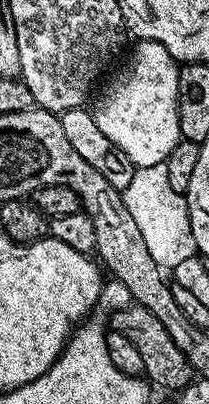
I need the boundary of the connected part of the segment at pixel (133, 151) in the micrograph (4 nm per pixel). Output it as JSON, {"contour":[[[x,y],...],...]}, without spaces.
{"contour":[[[138,40],[135,43],[134,53],[130,61],[115,74],[106,88],[106,93],[98,100],[98,105],[92,108],[96,126],[100,128],[100,134],[108,138],[134,163],[135,169],[154,166],[157,163],[166,163],[168,154],[177,146],[182,139],[180,122],[178,121],[178,73],[180,71],[179,61],[175,60],[160,42],[151,40]]]}

